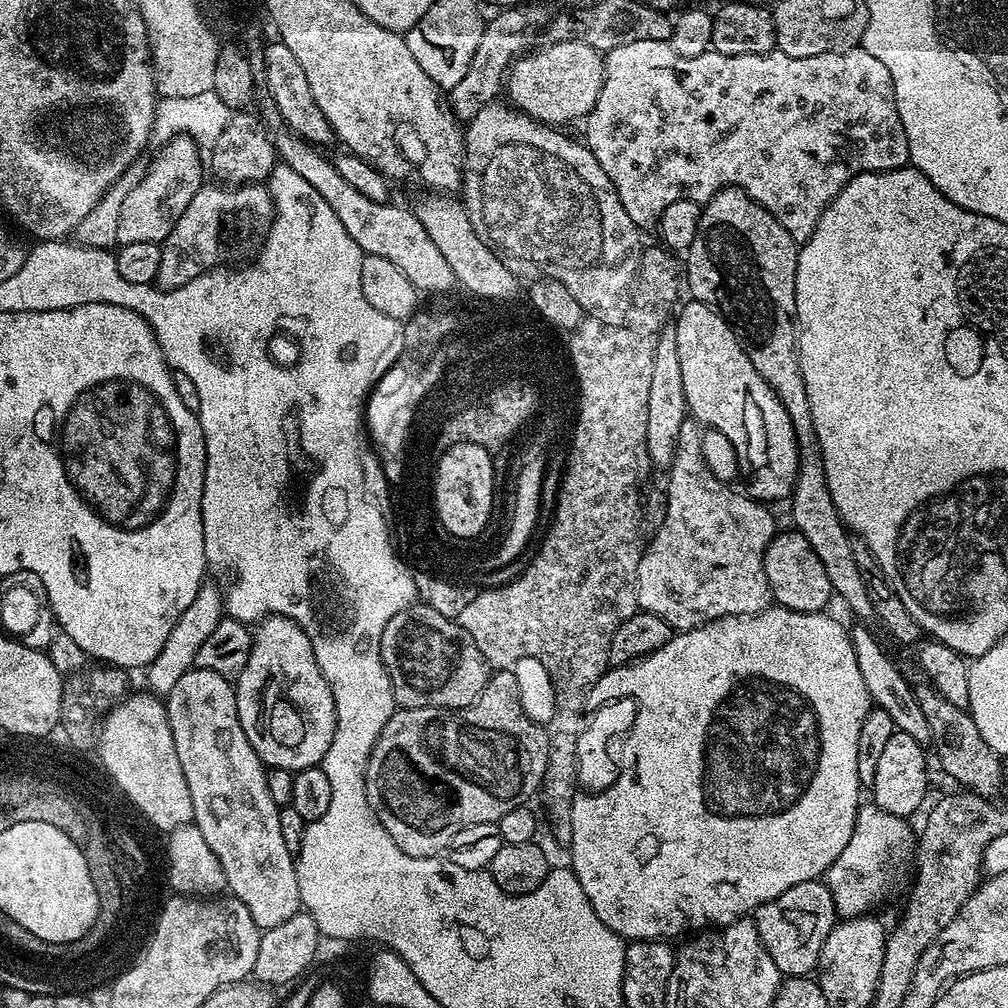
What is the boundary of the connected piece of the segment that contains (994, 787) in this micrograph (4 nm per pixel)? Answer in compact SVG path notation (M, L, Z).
M953 704L925 705L924 712L932 734L931 743L936 752L941 768L961 787L975 792L978 796L994 798L1002 788L1004 774L1003 761L982 739L978 726L974 726L974 718L965 709Z

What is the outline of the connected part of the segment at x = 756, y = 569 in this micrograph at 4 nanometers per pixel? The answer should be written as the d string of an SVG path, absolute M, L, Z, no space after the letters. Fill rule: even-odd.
M691 418L682 422L674 458L667 469L668 505L664 508L664 521L652 541L647 541L640 557L636 575L636 602L643 611L658 614L674 630L688 632L703 624L727 616L753 616L773 603L772 587L764 569L766 546L778 531L771 507L753 500L743 491L727 488L712 473L704 457L704 436L700 421Z

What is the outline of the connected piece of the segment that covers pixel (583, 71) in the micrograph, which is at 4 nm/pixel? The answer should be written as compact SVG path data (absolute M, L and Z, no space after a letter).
M577 40L558 42L557 44L549 43L547 47L541 52L533 51L531 54L519 57L516 63L508 69L506 96L508 92L508 100L516 107L517 113L527 114L531 120L539 120L540 123L549 126L568 126L564 124L578 119L579 116L580 119L587 117L593 106L596 105L596 96L604 85L606 60L601 53L586 46L586 42L578 42Z

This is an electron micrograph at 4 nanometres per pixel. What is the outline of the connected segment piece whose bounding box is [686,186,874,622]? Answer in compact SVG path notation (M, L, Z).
M735 186L722 189L718 194L714 194L714 198L703 205L700 221L698 222L698 234L694 238L694 242L688 248L686 253L686 288L690 293L691 299L702 302L706 306L710 306L714 311L720 313L740 337L740 345L743 346L744 352L750 358L750 362L754 362L754 370L758 370L758 374L762 374L762 378L770 386L770 390L774 390L774 394L778 398L778 402L782 402L782 406L786 410L786 414L790 414L790 422L792 429L796 435L796 445L800 451L800 465L796 471L796 481L792 487L792 495L790 503L792 503L792 520L795 531L800 532L806 538L806 542L810 542L810 546L814 549L814 554L818 554L822 566L826 570L826 578L830 578L830 586L833 593L837 597L844 599L844 604L857 616L856 620L860 622L871 621L874 617L874 602L870 602L870 590L868 589L869 581L864 580L864 572L860 569L860 564L856 561L856 552L852 549L853 537L850 535L849 529L840 518L840 511L834 506L834 498L830 498L830 490L826 482L826 470L824 469L824 459L820 453L820 443L818 442L818 434L814 430L814 418L810 418L810 398L806 398L806 378L802 378L802 366L800 365L800 350L798 347L798 329L796 326L796 254L798 245L796 241L790 238L790 234L782 226L782 222L778 222L778 218L774 218L774 214L770 214L750 196L748 192L744 192L741 188Z

